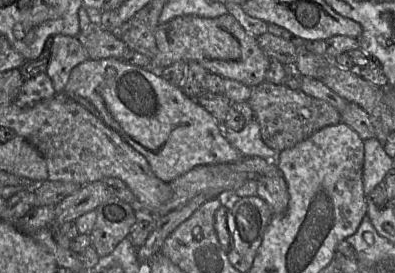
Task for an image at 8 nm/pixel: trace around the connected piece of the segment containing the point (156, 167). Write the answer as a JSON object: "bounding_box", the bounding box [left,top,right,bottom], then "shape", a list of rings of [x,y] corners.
{"bounding_box":[63,58,245,183],"shape":[[[117,58],[87,59],[72,69],[63,96],[79,96],[90,101],[102,121],[141,154],[154,174],[166,183],[196,166],[229,164],[245,157],[223,137],[222,124],[199,105],[196,99],[185,95],[181,87],[167,82],[159,70],[144,69]]]}

